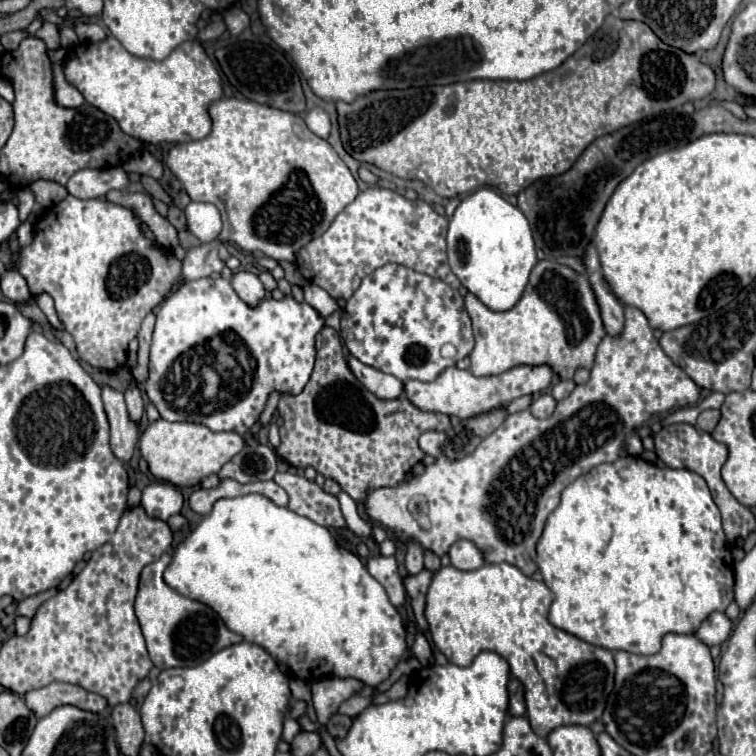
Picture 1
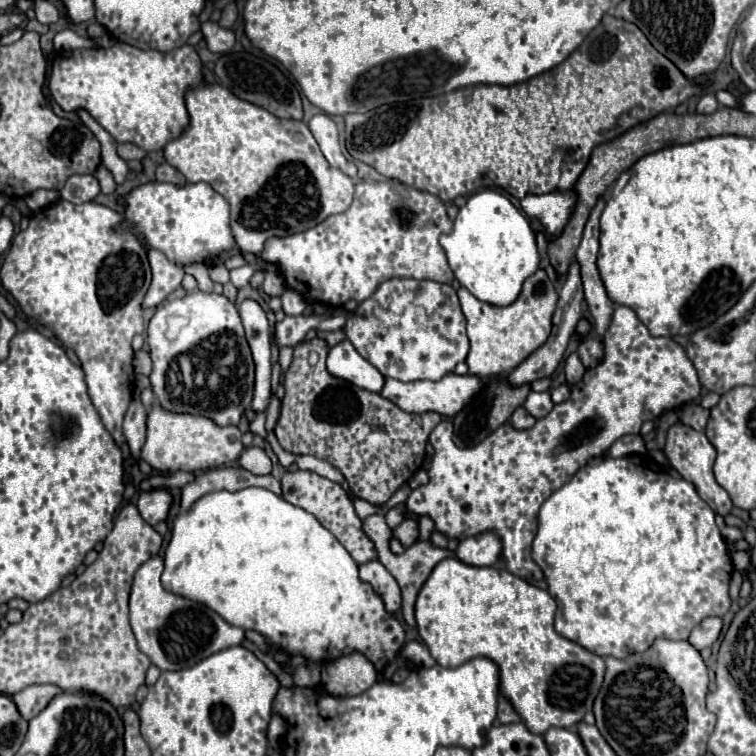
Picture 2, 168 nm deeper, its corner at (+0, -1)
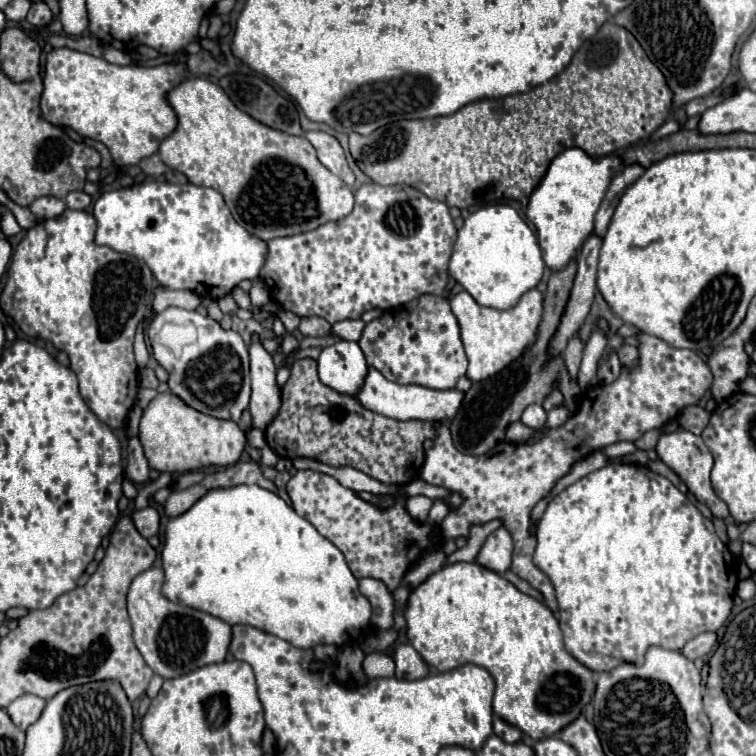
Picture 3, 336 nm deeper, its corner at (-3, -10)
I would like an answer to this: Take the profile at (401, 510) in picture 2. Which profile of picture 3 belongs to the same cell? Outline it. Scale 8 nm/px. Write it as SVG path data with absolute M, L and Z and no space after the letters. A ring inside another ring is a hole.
M412 496L412 498L406 500L404 508L408 510L408 514L410 514L414 520L424 522L426 516L428 516L428 512L430 512L430 508L432 508L432 500L426 498L426 496Z

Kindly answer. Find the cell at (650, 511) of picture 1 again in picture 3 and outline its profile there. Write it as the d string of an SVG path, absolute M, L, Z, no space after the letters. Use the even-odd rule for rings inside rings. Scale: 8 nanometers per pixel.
M608 464L596 472L590 472L588 476L580 478L576 484L568 486L560 494L554 496L554 500L548 504L546 512L542 514L536 530L536 550L534 550L534 564L550 578L558 603L557 618L564 638L564 648L584 666L588 666L594 672L608 672L620 662L630 662L640 666L644 662L644 654L650 646L662 646L668 650L682 650L688 640L692 640L696 634L702 632L716 632L720 630L730 612L732 612L732 596L738 584L738 562L734 554L728 550L728 546L716 536L714 524L700 514L700 510L664 476L654 474L652 470L646 470L646 466L640 464Z

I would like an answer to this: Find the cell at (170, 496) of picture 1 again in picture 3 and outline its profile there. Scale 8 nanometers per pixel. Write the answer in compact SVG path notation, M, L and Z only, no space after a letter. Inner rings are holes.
M148 506L144 510L134 512L132 518L134 518L134 524L136 524L136 528L140 530L140 534L144 538L152 538L154 534L158 534L158 530L160 530L160 514L158 514L158 510L154 506Z

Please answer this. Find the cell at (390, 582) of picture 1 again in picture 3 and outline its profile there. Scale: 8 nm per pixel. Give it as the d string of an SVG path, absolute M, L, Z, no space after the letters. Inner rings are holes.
M360 578L360 592L370 600L374 616L372 624L378 630L390 630L394 624L394 598L384 582L376 578Z

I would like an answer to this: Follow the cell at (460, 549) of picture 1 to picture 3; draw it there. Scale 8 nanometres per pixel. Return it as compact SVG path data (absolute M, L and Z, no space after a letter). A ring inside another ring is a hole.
M500 526L496 532L492 532L486 542L480 548L480 554L476 558L476 562L488 570L494 570L498 574L504 574L510 568L510 560L512 560L512 538L510 532Z

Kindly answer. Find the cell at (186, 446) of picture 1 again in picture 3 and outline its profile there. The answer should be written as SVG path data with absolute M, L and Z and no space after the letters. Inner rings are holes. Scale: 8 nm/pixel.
M172 392L158 394L148 404L140 420L138 436L150 468L170 474L202 470L208 466L232 466L240 460L246 448L246 434L236 426L236 422L220 422L218 418L208 418L206 414L184 406L184 402L180 402L180 398L176 398Z

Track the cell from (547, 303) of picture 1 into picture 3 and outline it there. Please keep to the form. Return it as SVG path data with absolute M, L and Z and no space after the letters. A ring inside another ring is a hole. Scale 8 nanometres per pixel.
M532 288L520 298L520 302L514 308L494 310L480 306L466 290L462 290L450 300L450 306L454 316L458 318L462 330L462 342L470 362L466 376L472 382L480 382L510 366L516 358L520 358L528 350L528 346L532 346L532 342L536 342L536 330L540 326L544 310L544 294L538 288Z

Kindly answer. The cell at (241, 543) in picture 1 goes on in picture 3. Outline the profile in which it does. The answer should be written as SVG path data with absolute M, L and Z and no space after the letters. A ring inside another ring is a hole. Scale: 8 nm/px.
M234 486L234 488L218 488L218 490L210 490L206 496L202 496L188 512L170 518L166 524L166 540L164 540L164 550L162 550L162 564L164 564L164 588L162 594L176 602L176 604L184 604L196 610L202 610L206 614L212 614L224 622L228 622L230 626L236 624L246 624L246 626L254 626L262 632L268 632L272 636L278 636L286 642L290 642L296 648L308 650L314 648L318 644L332 644L332 646L342 646L342 640L350 640L352 636L358 636L358 632L368 632L370 630L370 602L368 598L364 598L358 590L358 580L354 578L354 574L350 572L344 554L328 540L324 538L306 518L298 516L280 496L260 488L260 486Z

